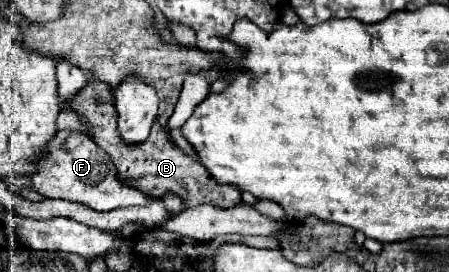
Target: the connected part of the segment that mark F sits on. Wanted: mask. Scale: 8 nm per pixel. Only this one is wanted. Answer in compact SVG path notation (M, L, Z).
M60 130L56 138L52 138L48 144L48 166L44 166L44 170L40 170L40 174L30 180L34 182L34 190L46 198L84 204L96 212L110 212L122 206L146 206L150 198L146 192L128 186L118 178L112 158L90 136L72 130Z

